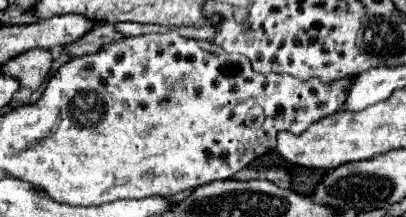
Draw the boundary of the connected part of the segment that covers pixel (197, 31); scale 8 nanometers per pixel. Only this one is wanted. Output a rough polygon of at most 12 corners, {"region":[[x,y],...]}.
{"region":[[214,26],[176,28],[178,34],[194,40],[212,40]]}

